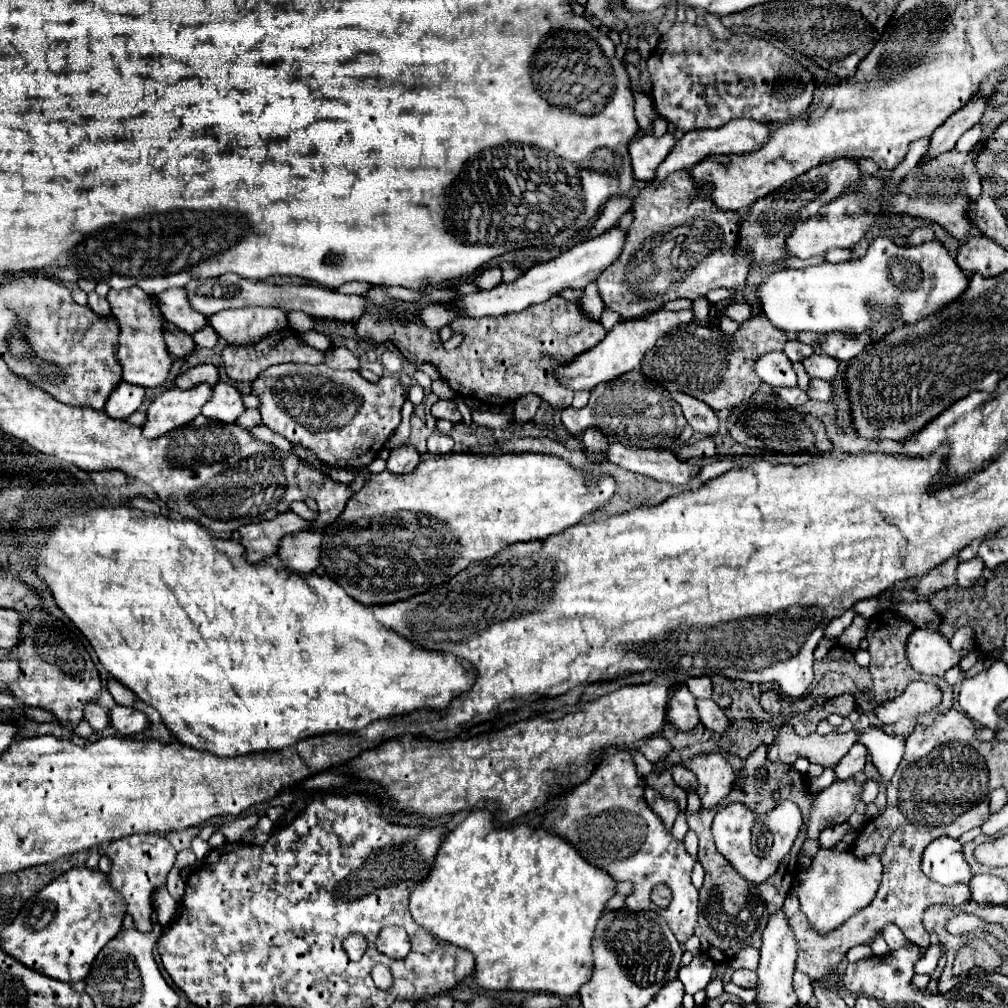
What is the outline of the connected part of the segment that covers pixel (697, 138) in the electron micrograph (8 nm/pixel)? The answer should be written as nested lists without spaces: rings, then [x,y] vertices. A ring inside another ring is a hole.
[[[732,120],[728,124],[724,124],[724,128],[716,128],[716,130],[696,130],[696,132],[686,132],[674,146],[674,150],[668,154],[668,158],[658,166],[656,170],[656,178],[652,180],[652,184],[660,184],[660,180],[664,180],[670,172],[676,170],[684,170],[684,168],[692,168],[694,164],[698,164],[700,160],[704,160],[710,154],[744,154],[744,152],[756,152],[758,148],[764,146],[764,142],[768,142],[770,136],[770,126],[768,124],[760,124],[758,120]]]

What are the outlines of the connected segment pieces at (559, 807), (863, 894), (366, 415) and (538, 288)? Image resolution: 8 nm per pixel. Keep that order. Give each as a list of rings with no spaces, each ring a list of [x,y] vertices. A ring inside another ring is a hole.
[[[628,750],[604,754],[602,768],[598,756],[598,768],[592,776],[568,790],[544,816],[542,826],[564,836],[588,862],[606,870],[614,880],[632,882],[636,892],[626,896],[626,908],[630,910],[648,910],[652,904],[648,898],[650,890],[656,884],[672,884],[672,904],[662,910],[662,916],[676,940],[684,944],[694,936],[699,916],[699,892],[690,882],[696,858],[686,852],[684,842],[676,840],[672,832],[664,828],[662,820],[648,808],[644,790],[644,780]],[[644,842],[650,846],[644,846]]]
[[[830,848],[830,850],[818,850],[810,868],[802,870],[796,876],[794,890],[798,892],[800,910],[808,916],[808,922],[820,934],[826,934],[842,926],[858,910],[866,908],[874,900],[880,880],[882,880],[880,856],[872,854],[866,858],[858,858],[852,850],[838,852]]]
[[[276,364],[260,372],[256,380],[252,380],[252,392],[260,398],[260,416],[262,424],[282,434],[290,444],[298,444],[310,450],[322,464],[332,468],[346,470],[362,470],[368,468],[374,458],[378,458],[380,450],[394,434],[398,424],[402,422],[402,404],[406,400],[404,386],[394,376],[380,378],[378,384],[364,380],[354,370],[332,370],[326,364]]]
[[[614,226],[608,232],[592,238],[592,240],[578,242],[570,250],[560,252],[556,258],[530,268],[512,286],[500,284],[492,290],[480,290],[480,292],[474,292],[474,294],[466,294],[464,298],[460,298],[460,302],[456,302],[456,308],[452,308],[452,304],[446,306],[446,308],[444,306],[428,306],[420,312],[420,318],[424,320],[424,324],[430,330],[434,330],[434,328],[440,330],[450,320],[454,320],[456,316],[482,318],[482,316],[500,316],[500,314],[508,314],[508,312],[520,312],[530,304],[546,302],[552,294],[560,294],[564,288],[584,288],[590,280],[596,280],[604,268],[608,268],[612,262],[618,260],[620,250],[624,248],[624,240],[626,240],[626,230],[622,230],[620,226]]]

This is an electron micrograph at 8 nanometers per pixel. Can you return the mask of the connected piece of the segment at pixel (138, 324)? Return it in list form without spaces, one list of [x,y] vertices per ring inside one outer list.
[[[132,286],[126,290],[110,290],[106,300],[110,302],[112,314],[118,318],[120,330],[122,330],[120,348],[118,348],[118,360],[122,364],[122,380],[134,386],[142,386],[142,388],[160,386],[170,374],[172,356],[168,354],[166,342],[162,336],[164,316],[160,314],[156,298]]]

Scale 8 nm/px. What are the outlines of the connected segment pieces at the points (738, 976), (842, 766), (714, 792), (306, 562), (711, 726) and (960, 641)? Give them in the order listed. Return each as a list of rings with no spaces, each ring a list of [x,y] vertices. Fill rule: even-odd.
[[[736,970],[732,974],[732,982],[742,988],[756,988],[758,980],[756,980],[756,972],[752,972],[752,970]]]
[[[854,744],[850,748],[850,752],[834,766],[834,774],[838,780],[848,780],[852,776],[856,776],[858,772],[864,770],[864,764],[868,760],[868,750],[864,748],[864,744]]]
[[[718,752],[698,754],[680,764],[698,776],[698,796],[702,800],[702,808],[714,808],[732,790],[736,772]]]
[[[324,530],[288,534],[278,548],[278,556],[294,572],[314,572],[320,564],[322,536],[324,536]]]
[[[698,700],[698,712],[702,718],[702,724],[716,736],[724,736],[730,728],[730,722],[726,718],[726,714],[712,702],[712,700]]]
[[[958,628],[956,634],[952,636],[950,640],[952,648],[954,650],[962,650],[962,648],[972,648],[974,646],[974,640],[972,640],[972,628]]]

